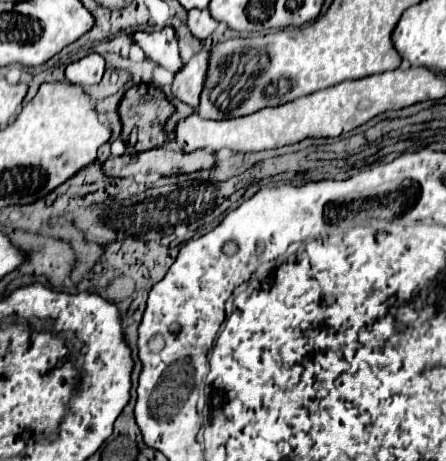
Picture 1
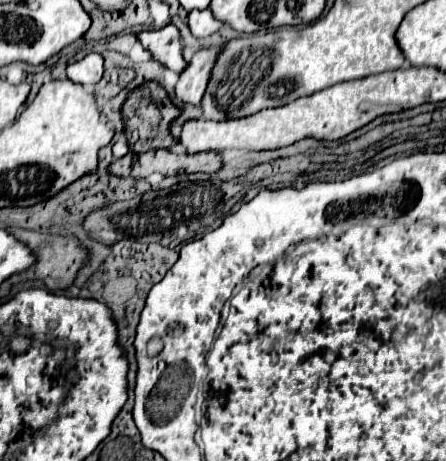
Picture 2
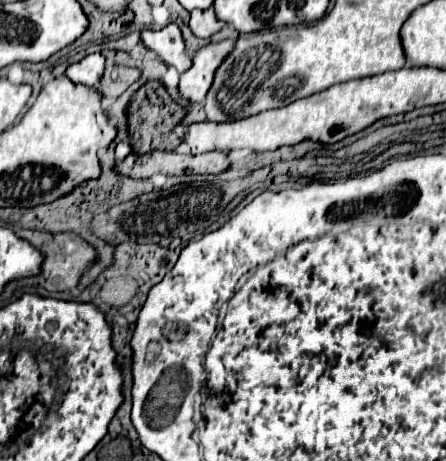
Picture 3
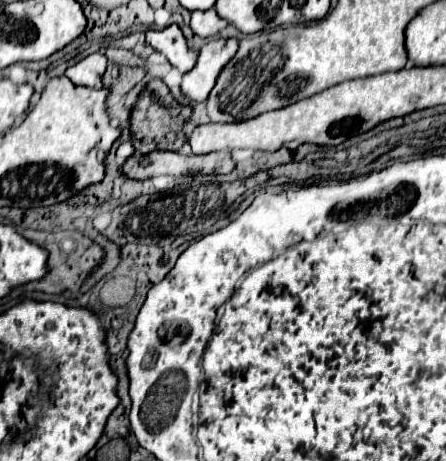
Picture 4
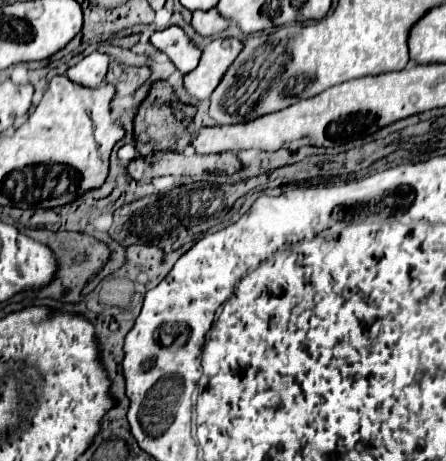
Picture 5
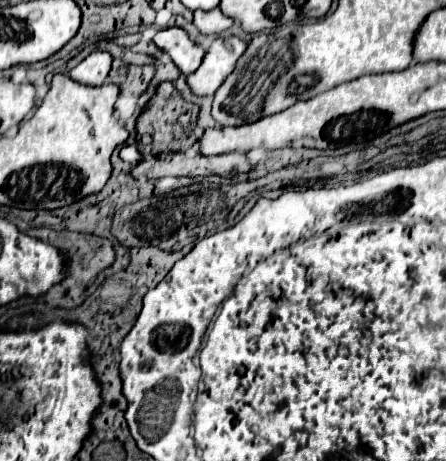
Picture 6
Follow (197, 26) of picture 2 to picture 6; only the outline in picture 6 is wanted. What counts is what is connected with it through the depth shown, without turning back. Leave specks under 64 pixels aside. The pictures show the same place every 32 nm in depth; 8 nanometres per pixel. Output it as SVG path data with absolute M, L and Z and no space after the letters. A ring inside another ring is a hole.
M214 8L214 10L196 10L194 12L194 24L198 26L198 30L202 34L220 34L224 30L228 30L234 20L224 16L220 8Z

